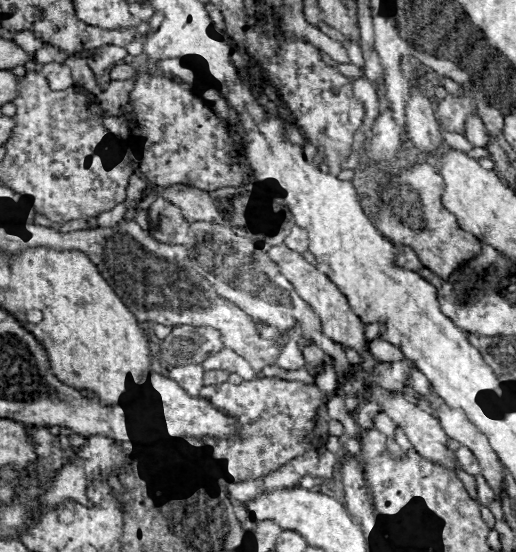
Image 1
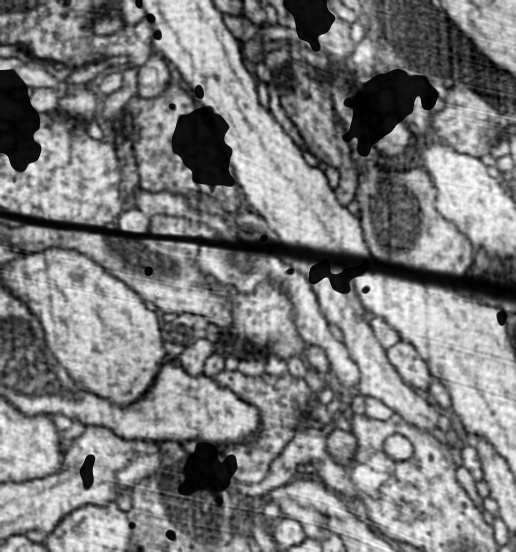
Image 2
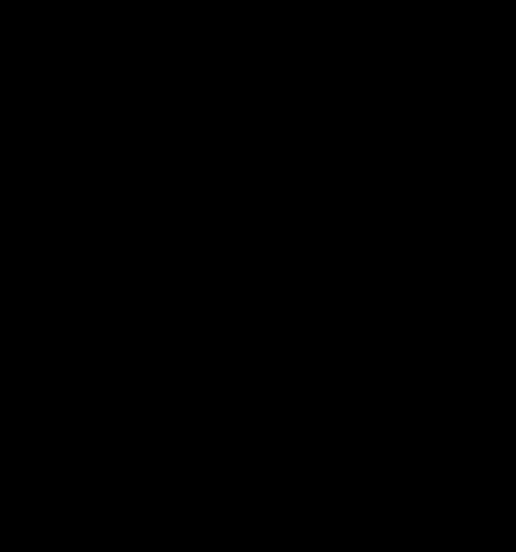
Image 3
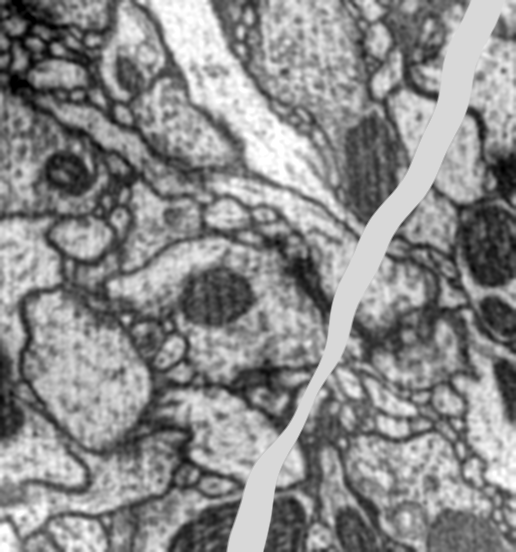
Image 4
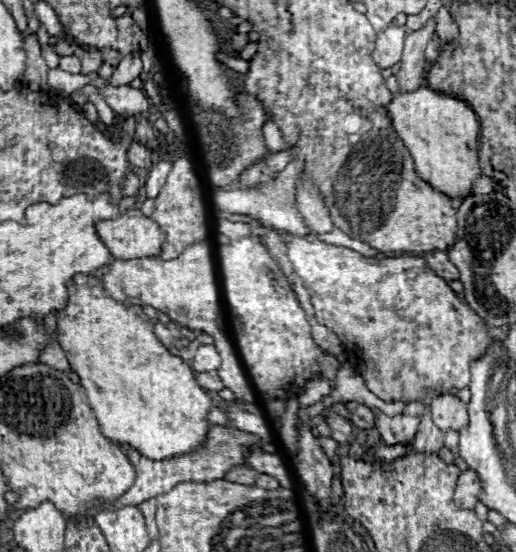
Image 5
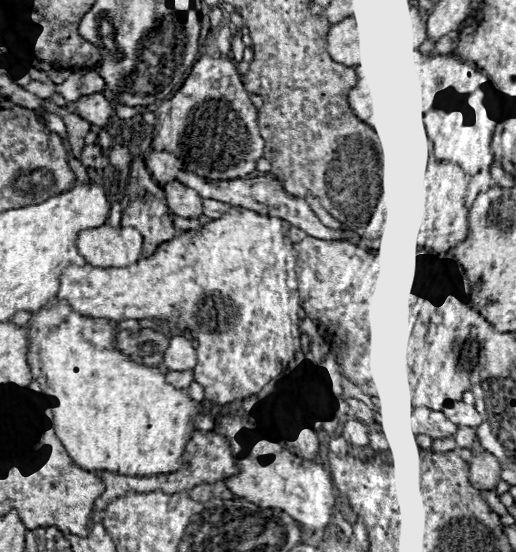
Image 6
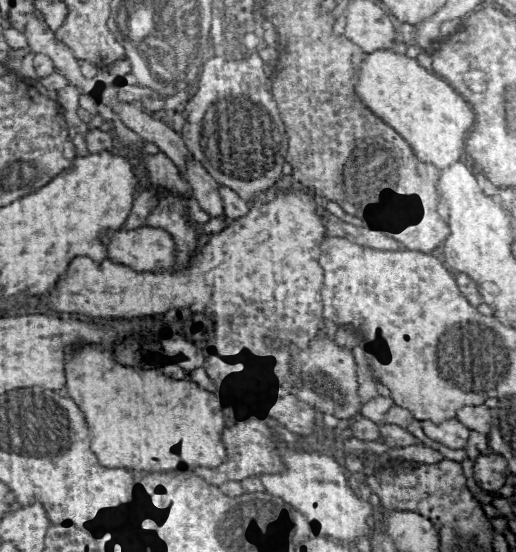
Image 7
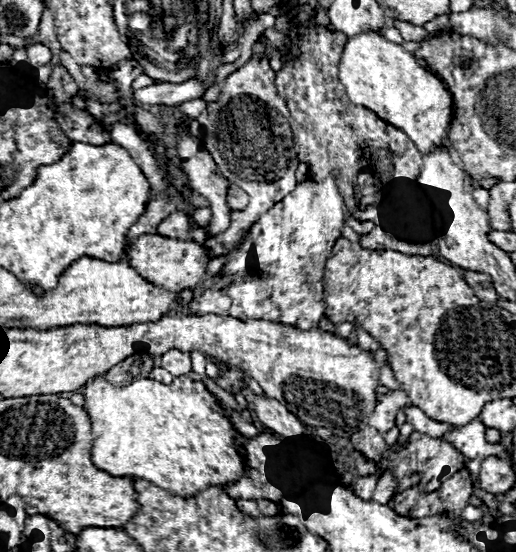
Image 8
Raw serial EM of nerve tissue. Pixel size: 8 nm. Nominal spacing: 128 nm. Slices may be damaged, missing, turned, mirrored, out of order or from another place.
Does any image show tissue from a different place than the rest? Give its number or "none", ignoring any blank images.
none

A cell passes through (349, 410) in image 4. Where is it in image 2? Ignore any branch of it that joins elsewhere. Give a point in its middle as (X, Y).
(342, 446)

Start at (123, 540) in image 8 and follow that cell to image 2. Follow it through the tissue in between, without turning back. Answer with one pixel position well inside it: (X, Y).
(87, 544)

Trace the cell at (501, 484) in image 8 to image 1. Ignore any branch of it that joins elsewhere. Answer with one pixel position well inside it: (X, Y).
(467, 461)

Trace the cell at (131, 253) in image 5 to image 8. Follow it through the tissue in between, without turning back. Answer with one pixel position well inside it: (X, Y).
(177, 266)

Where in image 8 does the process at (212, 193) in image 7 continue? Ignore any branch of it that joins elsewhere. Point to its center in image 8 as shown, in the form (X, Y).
(206, 180)

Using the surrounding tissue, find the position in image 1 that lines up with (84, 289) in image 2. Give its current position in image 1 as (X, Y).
(87, 300)

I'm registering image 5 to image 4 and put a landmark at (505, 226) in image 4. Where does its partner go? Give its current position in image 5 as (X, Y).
(507, 227)

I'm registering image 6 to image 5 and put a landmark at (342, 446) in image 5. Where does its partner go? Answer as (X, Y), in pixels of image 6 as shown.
(328, 435)

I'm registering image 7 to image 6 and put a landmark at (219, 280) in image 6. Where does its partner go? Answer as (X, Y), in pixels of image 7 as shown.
(238, 285)

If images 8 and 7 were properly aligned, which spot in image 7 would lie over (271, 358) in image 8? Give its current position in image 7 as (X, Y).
(278, 346)

